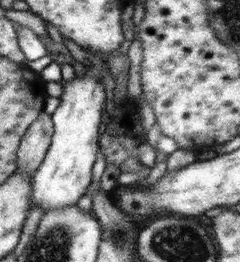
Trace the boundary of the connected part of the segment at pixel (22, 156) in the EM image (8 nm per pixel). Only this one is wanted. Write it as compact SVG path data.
M43 112L26 132L18 149L18 171L31 174L44 161L53 135L52 115Z

